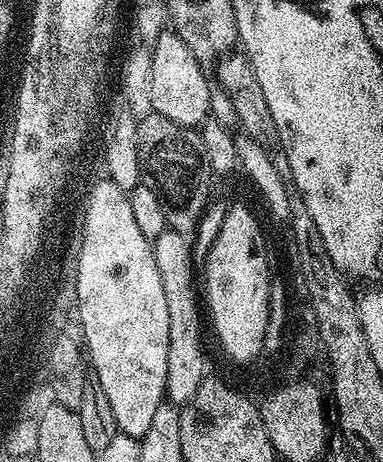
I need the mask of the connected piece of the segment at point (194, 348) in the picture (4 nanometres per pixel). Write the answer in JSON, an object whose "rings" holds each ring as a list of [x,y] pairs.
{"rings":[[[161,254],[161,264],[158,266],[159,276],[165,274],[165,283],[163,283],[163,296],[169,294],[167,300],[167,324],[169,325],[169,331],[167,332],[167,384],[165,385],[165,393],[168,401],[174,404],[184,404],[189,402],[195,396],[195,392],[199,388],[199,384],[207,376],[207,370],[205,370],[205,346],[201,343],[201,314],[203,318],[203,310],[197,307],[197,290],[193,287],[193,268],[195,268],[195,258],[185,258],[185,254],[173,254],[173,258],[165,258],[165,254]]]}

